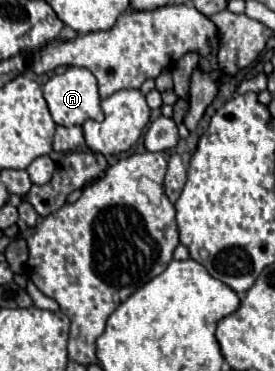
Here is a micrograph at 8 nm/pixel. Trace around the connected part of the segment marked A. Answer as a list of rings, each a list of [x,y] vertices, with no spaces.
[[[69,67],[61,75],[53,75],[45,85],[43,85],[43,95],[47,99],[49,111],[53,115],[53,121],[63,127],[73,127],[73,125],[83,125],[87,119],[103,121],[103,111],[99,107],[99,93],[97,93],[97,79],[91,71],[83,67]]]

